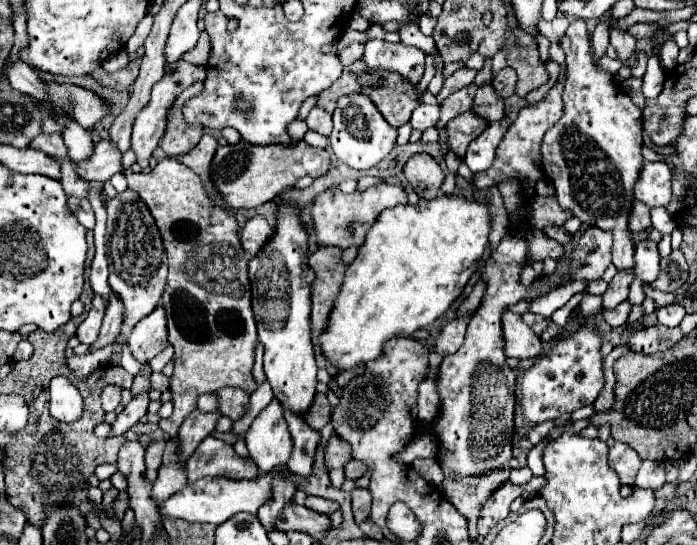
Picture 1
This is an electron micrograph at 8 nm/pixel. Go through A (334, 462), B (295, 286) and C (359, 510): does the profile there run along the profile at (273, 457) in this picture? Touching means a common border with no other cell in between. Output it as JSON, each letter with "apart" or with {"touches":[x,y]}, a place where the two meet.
{"A":"apart","B":{"touches":[279,401]},"C":"apart"}

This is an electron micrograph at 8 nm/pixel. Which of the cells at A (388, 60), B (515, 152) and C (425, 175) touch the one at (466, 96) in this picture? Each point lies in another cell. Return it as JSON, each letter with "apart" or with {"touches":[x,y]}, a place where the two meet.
{"A":"apart","B":"apart","C":"apart"}

